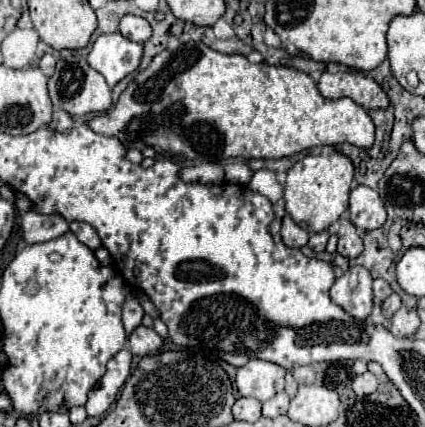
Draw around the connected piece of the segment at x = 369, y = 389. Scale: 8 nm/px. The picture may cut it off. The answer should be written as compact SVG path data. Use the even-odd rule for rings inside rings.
M365 372L361 376L355 376L353 380L353 392L357 396L367 396L367 394L373 394L379 386L379 380L371 374L371 372Z

